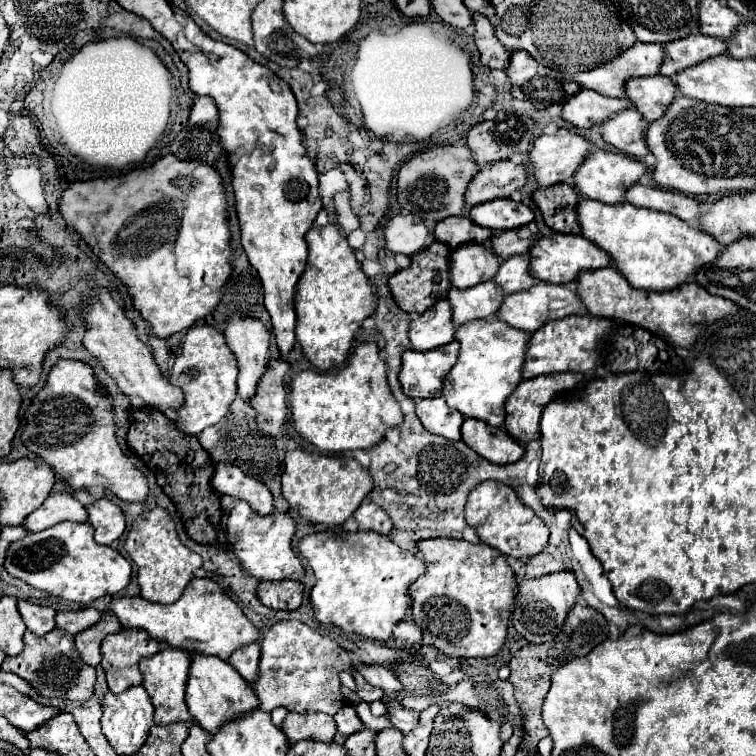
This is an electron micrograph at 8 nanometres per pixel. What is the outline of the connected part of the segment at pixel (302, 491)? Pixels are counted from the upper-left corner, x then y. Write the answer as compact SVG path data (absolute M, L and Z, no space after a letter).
M290 450L286 452L286 468L282 474L282 494L290 508L298 510L308 522L326 526L344 524L372 490L372 476L350 456L324 456L318 452Z

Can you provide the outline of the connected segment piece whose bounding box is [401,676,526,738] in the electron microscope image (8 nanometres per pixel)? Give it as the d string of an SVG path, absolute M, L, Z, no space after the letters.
M472 676L472 678L464 678L460 684L456 684L448 694L438 694L434 698L430 696L424 696L424 698L416 698L416 696L402 696L401 703L406 708L414 708L414 710L424 710L426 706L430 706L432 702L440 704L442 700L448 700L448 702L460 702L460 704L466 704L468 708L474 708L474 710L480 710L488 720L494 720L494 722L518 722L520 728L522 728L522 738L524 738L524 714L520 712L520 706L516 704L514 700L514 688L508 680L500 680L500 678L492 678L492 676Z

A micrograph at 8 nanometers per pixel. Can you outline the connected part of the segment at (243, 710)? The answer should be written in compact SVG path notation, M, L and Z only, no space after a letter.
M194 654L192 660L188 688L186 688L186 704L188 704L188 712L198 722L198 726L202 726L210 734L216 734L216 730L222 728L226 722L246 716L248 712L258 708L256 694L228 662L216 656L200 656L200 654Z

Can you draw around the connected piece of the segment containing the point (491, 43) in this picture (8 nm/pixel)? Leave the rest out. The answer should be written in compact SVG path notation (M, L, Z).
M474 14L474 42L476 48L480 52L480 62L488 68L500 68L504 70L508 66L508 58L510 58L510 50L506 50L494 34L494 28L490 24L490 20L486 16Z

